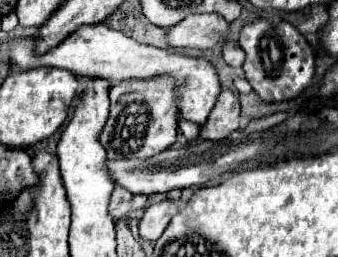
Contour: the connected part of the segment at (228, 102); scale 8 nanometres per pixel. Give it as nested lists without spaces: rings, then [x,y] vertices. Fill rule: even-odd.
[[[223,90],[217,98],[215,108],[209,114],[209,120],[201,126],[199,138],[203,140],[225,140],[231,132],[241,126],[241,106],[235,94]]]

